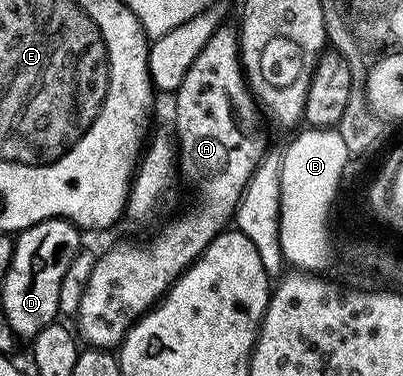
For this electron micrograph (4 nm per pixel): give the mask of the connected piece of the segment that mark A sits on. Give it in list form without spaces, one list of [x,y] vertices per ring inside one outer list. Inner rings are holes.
[[[230,27],[219,28],[215,31],[215,35],[211,35],[211,39],[207,39],[207,47],[203,47],[203,51],[199,51],[199,55],[195,58],[195,63],[191,63],[191,67],[187,70],[187,75],[183,78],[183,83],[179,83],[176,94],[172,98],[172,101],[174,100],[173,125],[177,128],[177,133],[175,132],[175,144],[179,150],[179,169],[182,174],[185,172],[186,179],[193,184],[193,189],[197,192],[197,202],[195,202],[186,213],[181,213],[174,221],[167,222],[150,241],[121,241],[118,245],[111,246],[102,257],[100,254],[100,256],[94,260],[93,266],[91,267],[91,279],[87,279],[87,287],[83,291],[83,299],[79,299],[79,307],[75,314],[75,320],[77,320],[77,325],[75,324],[76,336],[80,338],[86,346],[110,351],[116,350],[118,346],[120,346],[121,340],[125,338],[125,332],[133,326],[133,322],[136,321],[137,318],[142,317],[143,314],[148,313],[149,310],[169,292],[169,288],[177,282],[178,277],[201,256],[201,252],[203,252],[219,234],[226,232],[228,225],[225,224],[227,224],[228,221],[230,224],[230,222],[234,220],[237,206],[241,201],[241,196],[244,194],[248,181],[251,180],[253,172],[257,169],[257,165],[260,164],[262,157],[267,153],[264,135],[261,133],[245,133],[243,127],[249,126],[250,123],[255,122],[257,119],[256,115],[252,113],[255,107],[255,98],[253,94],[249,92],[249,86],[245,79],[245,70],[241,67],[241,42],[239,40],[238,30],[236,28],[229,28]],[[237,109],[241,109],[241,123],[243,126],[237,122]]]

